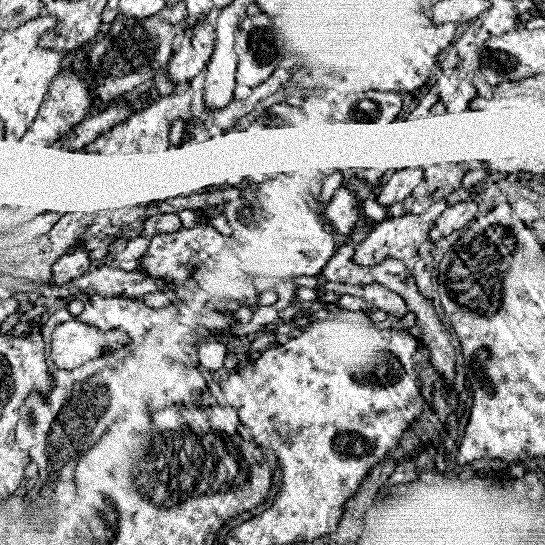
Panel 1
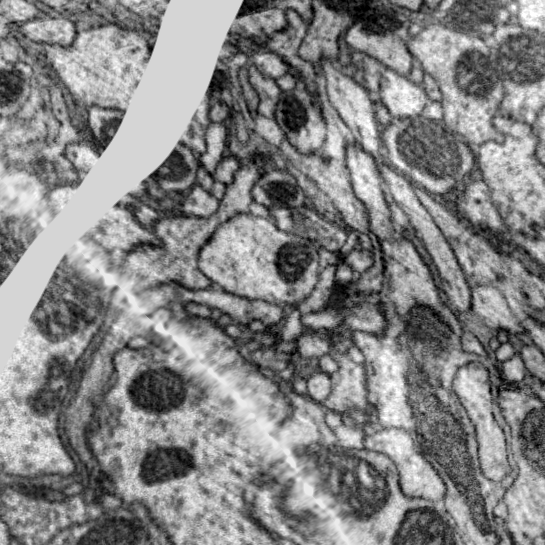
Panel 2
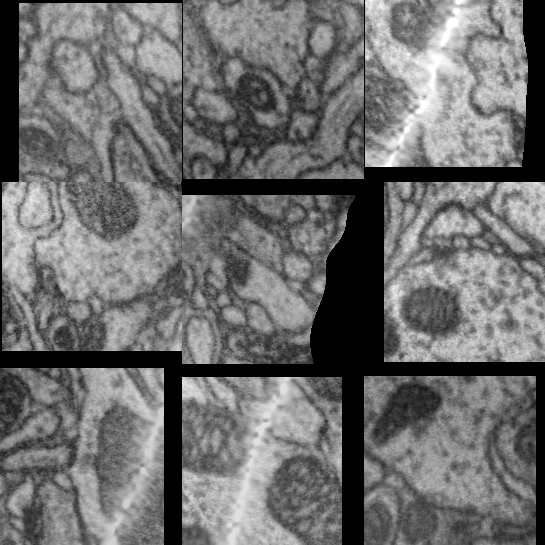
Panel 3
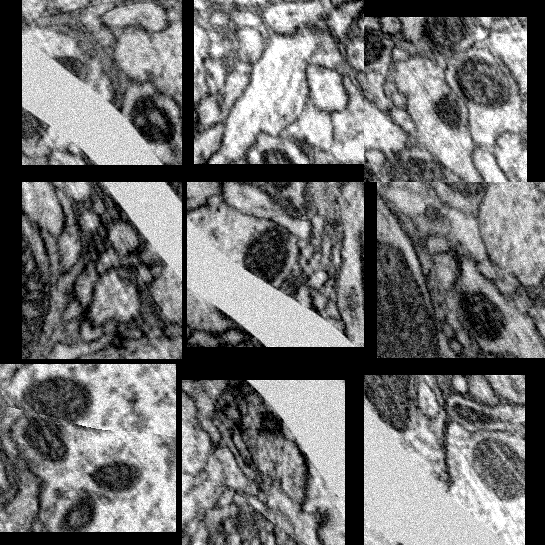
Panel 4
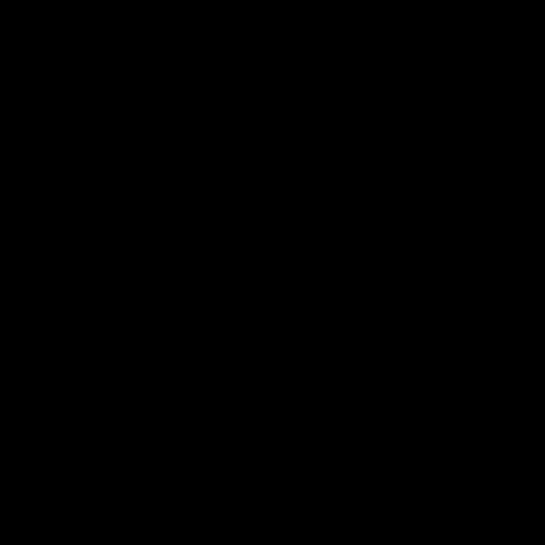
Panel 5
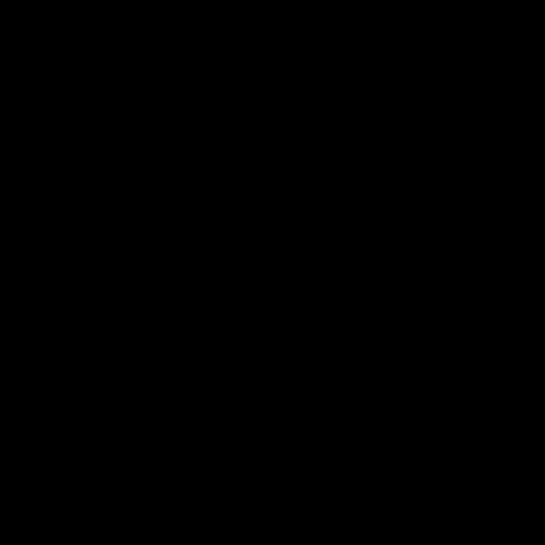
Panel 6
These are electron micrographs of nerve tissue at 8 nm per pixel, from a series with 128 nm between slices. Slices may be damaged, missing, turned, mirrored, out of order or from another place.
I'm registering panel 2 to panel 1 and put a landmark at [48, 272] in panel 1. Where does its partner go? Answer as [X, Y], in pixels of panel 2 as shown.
[490, 317]

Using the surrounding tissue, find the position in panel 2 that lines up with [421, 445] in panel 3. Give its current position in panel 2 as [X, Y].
[168, 502]

